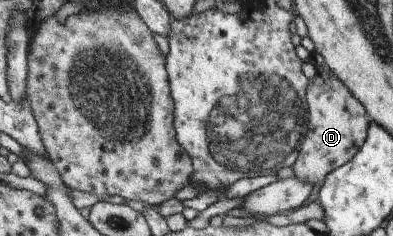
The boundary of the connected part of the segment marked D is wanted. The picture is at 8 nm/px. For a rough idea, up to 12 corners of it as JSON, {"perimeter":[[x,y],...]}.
{"perimeter":[[331,72],[309,79],[294,176],[314,186],[349,162],[370,117]]}

